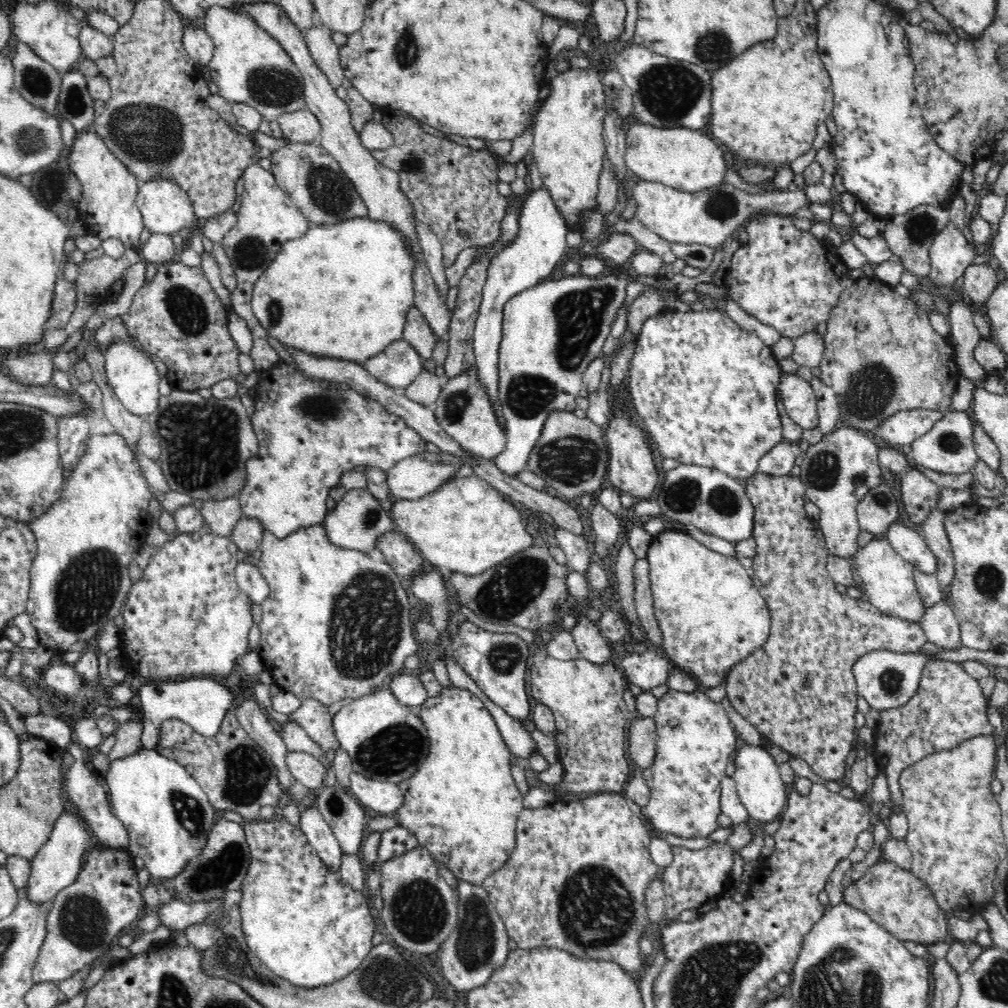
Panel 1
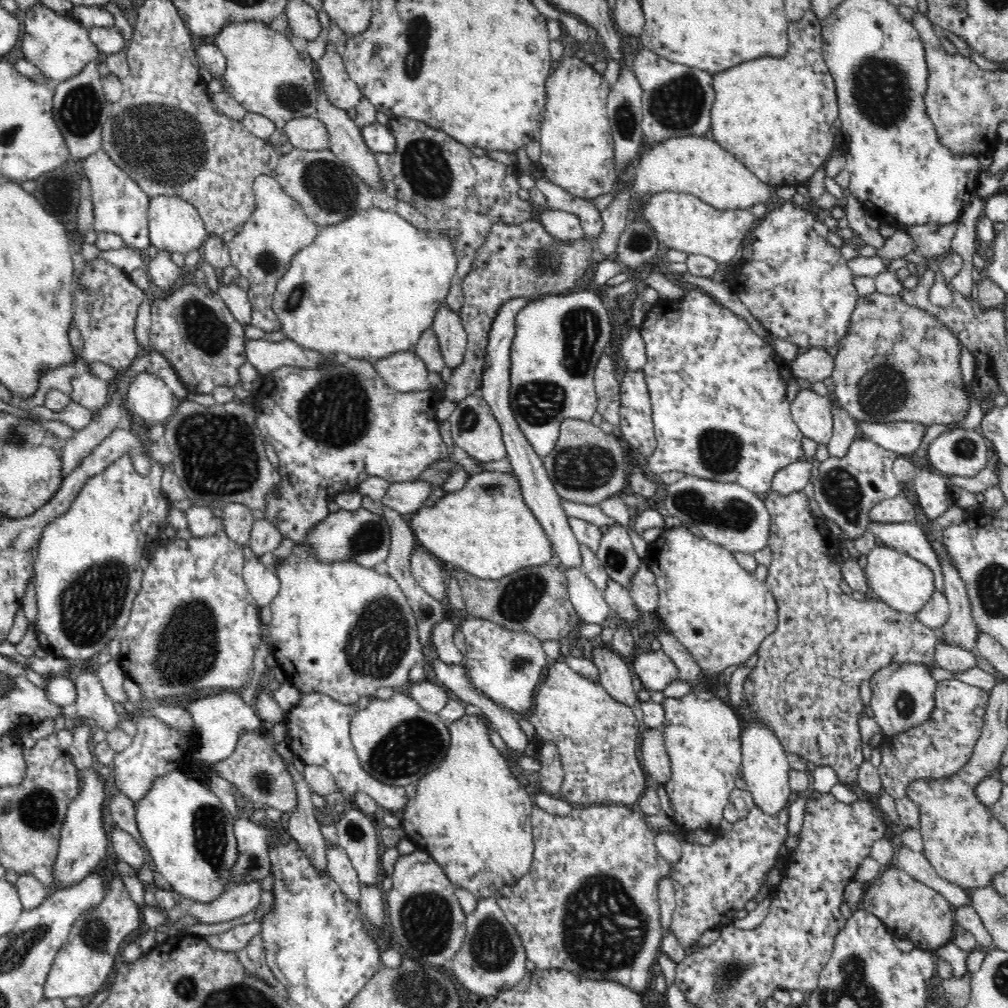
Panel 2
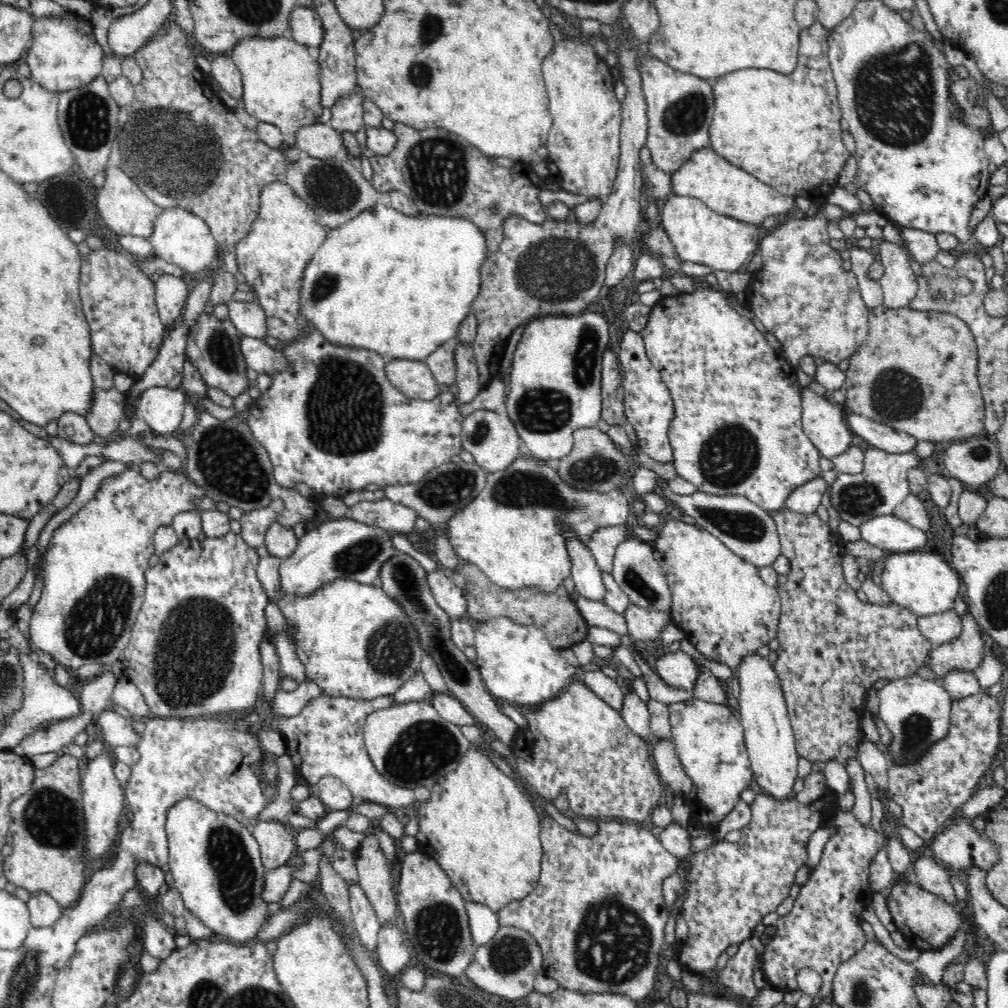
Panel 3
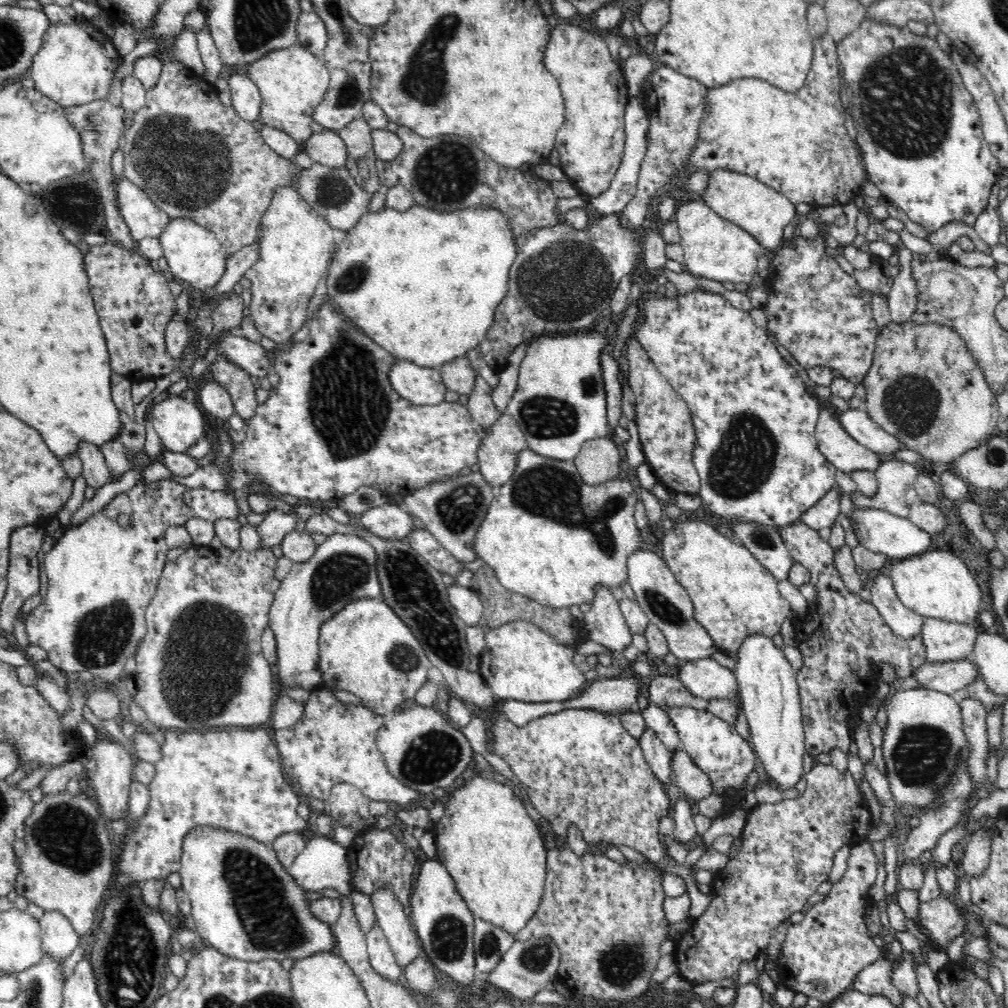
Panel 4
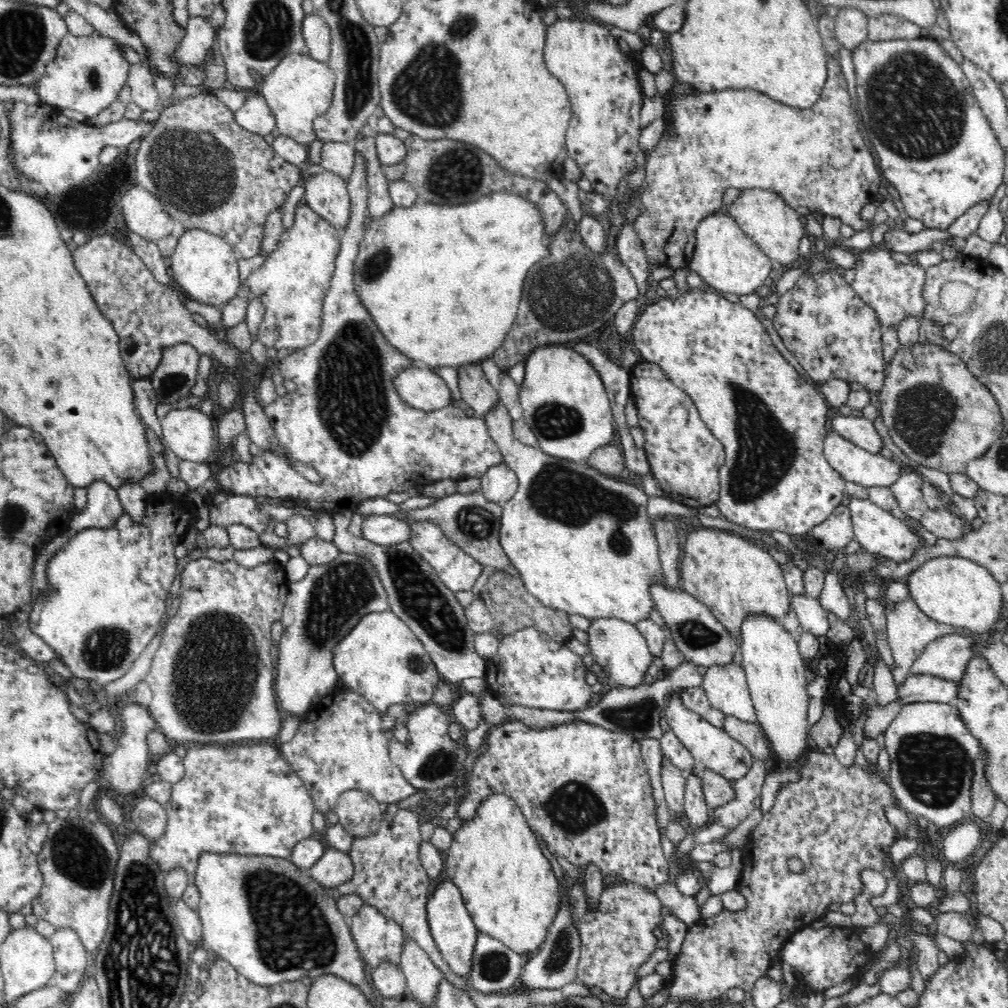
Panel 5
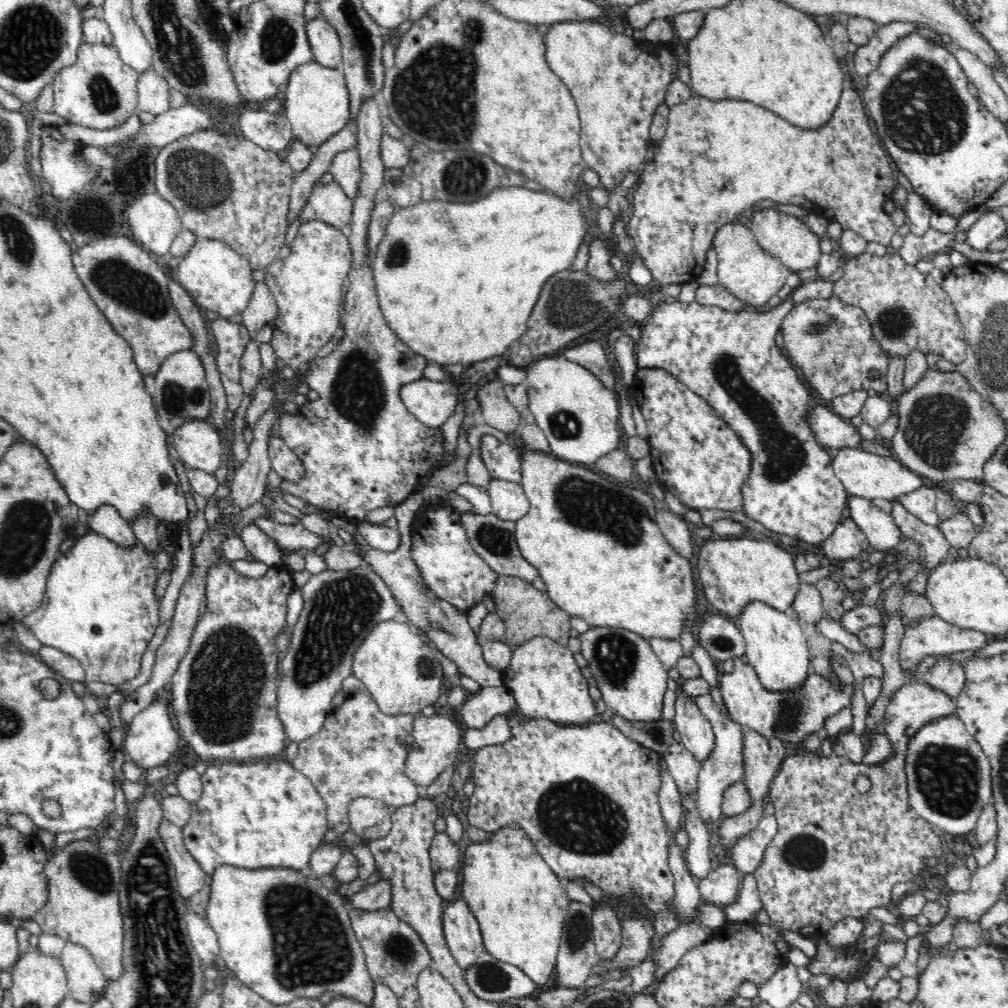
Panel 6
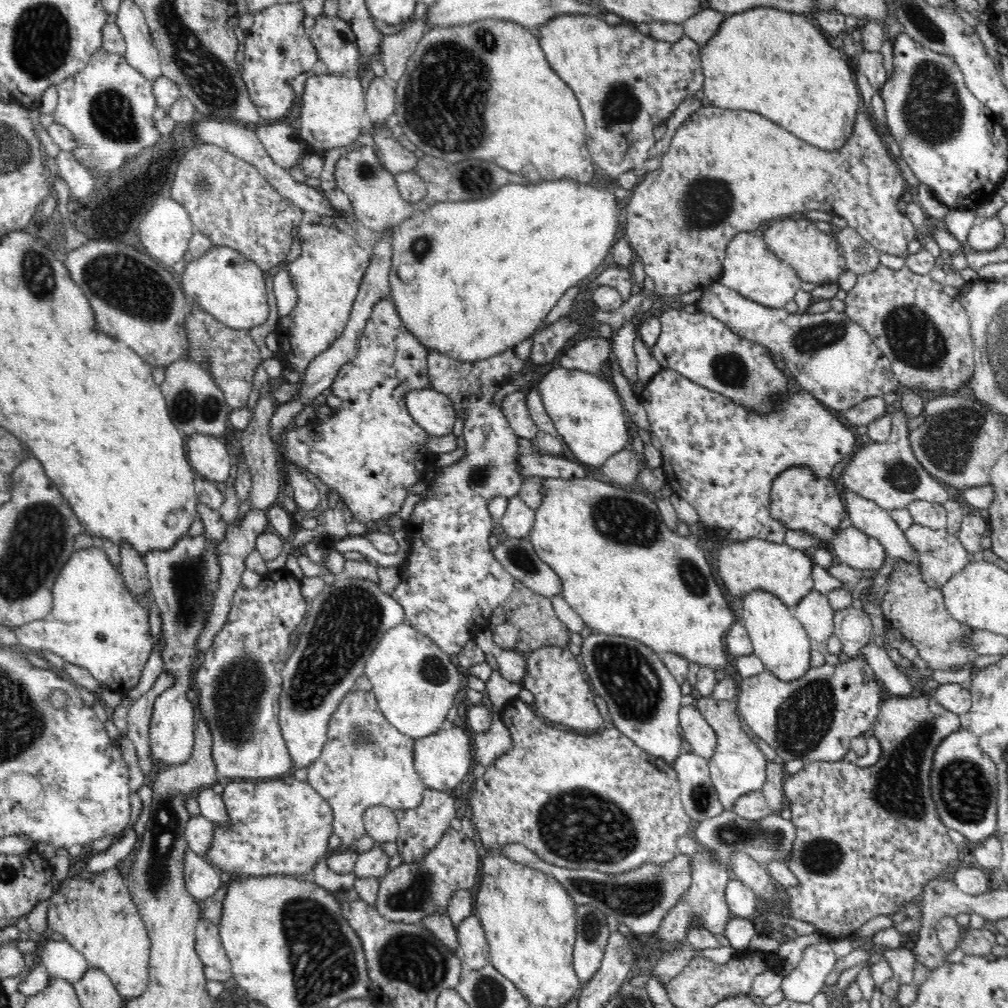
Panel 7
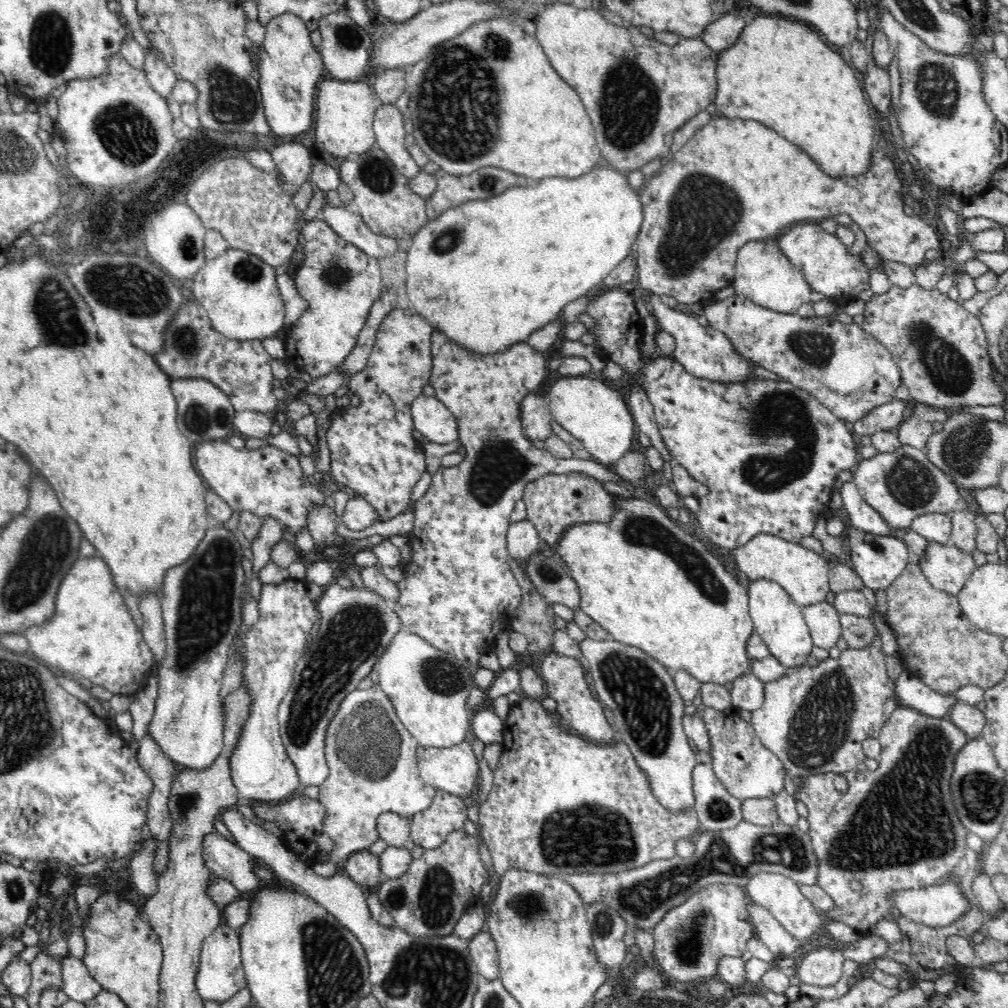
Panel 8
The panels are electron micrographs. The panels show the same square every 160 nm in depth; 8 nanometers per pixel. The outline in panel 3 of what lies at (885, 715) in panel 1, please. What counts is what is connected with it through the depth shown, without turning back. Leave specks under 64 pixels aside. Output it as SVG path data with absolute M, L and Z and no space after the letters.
M983 691L970 694L966 698L954 698L952 699L948 737L935 742L913 764L894 765L890 762L889 786L885 796L902 807L902 818L899 822L918 834L925 841L925 846L930 847L934 836L940 832L944 824L948 823L950 818L958 813L967 801L971 800L971 796L974 796L974 792L979 788L980 778L992 766L1001 741L1000 727L998 727L1000 714L1000 699Z

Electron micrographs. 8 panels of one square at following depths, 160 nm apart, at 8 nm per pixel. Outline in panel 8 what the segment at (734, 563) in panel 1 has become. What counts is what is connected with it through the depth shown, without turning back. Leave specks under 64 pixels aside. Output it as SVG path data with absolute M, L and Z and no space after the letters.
M764 533L754 536L753 540L733 551L738 570L742 574L746 574L749 582L758 579L774 580L786 590L786 593L801 608L826 600L826 594L831 590L828 559L819 553L804 548L799 543L792 543L780 539L778 536Z

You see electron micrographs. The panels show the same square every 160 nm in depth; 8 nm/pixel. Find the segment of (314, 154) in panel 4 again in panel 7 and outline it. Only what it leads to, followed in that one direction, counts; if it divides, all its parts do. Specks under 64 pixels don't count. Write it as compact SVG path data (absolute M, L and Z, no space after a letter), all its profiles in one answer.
M361 145L360 148L342 155L335 164L334 176L336 188L342 189L351 200L352 211L357 220L370 230L376 232L388 228L393 230L416 212L412 203L402 199L394 175L385 168L383 161L378 158L371 146Z

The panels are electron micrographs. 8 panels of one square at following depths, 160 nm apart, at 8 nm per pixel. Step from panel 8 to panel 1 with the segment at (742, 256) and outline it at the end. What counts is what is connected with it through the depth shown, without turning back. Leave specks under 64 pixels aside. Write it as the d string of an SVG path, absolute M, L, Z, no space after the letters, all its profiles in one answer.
M639 180L634 184L632 194L636 205L635 217L646 228L668 242L703 244L714 250L722 247L726 238L742 225L742 222L746 222L762 211L793 216L796 210L808 208L813 204L804 193L802 186L798 186L795 191L773 190L752 195L726 182L718 188L684 192L662 183Z

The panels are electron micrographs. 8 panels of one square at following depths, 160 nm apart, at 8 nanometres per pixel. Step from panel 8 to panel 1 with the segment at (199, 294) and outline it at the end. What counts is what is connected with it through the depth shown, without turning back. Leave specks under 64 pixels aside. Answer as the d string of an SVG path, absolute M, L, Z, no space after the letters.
M156 178L156 180L146 180L138 186L138 194L135 200L142 220L146 228L151 233L162 233L172 236L180 228L199 229L201 222L195 216L192 201L185 190L182 190L173 180L166 178Z

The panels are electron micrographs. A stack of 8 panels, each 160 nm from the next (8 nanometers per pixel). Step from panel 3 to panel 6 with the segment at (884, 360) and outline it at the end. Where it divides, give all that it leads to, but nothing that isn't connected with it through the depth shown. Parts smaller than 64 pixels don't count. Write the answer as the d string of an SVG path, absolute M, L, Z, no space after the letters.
M926 370L924 378L916 382L896 400L894 410L898 428L891 439L892 455L919 475L932 480L970 480L982 483L984 464L992 458L998 446L1006 440L1006 424L996 409L975 392L969 380L960 372Z

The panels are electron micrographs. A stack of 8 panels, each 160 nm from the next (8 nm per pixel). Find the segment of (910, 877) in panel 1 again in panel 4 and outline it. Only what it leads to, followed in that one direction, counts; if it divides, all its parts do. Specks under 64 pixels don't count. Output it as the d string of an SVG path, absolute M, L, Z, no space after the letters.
M947 896L920 902L919 920L931 934L932 941L929 945L940 950L945 950L956 936L965 935L966 920Z

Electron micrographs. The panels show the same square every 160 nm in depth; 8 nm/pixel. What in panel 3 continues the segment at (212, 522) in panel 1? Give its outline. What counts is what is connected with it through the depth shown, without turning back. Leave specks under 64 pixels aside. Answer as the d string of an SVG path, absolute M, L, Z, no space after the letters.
M275 500L266 508L243 511L239 520L242 530L239 536L252 548L264 546L268 526L278 520L282 510L284 510L284 503Z

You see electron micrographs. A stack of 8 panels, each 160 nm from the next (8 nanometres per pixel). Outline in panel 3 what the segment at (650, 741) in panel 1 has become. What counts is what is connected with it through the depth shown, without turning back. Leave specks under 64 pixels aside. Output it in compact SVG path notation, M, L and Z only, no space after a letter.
M662 739L654 746L654 759L656 771L662 782L666 782L675 794L692 791L692 780L682 769L681 760L677 756L676 748L670 739Z

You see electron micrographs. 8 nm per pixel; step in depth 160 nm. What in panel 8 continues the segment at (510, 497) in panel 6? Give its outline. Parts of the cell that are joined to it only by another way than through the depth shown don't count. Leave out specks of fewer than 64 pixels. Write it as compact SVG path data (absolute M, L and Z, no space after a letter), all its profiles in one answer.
M528 520L510 522L507 532L507 551L521 565L541 550L543 543L536 527Z

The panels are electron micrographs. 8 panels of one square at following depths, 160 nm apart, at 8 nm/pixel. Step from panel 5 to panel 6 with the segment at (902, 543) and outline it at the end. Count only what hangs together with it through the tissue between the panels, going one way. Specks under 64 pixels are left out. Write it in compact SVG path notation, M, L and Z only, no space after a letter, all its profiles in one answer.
M850 496L847 505L851 519L864 532L871 550L891 553L904 540L894 517L884 513L871 500Z

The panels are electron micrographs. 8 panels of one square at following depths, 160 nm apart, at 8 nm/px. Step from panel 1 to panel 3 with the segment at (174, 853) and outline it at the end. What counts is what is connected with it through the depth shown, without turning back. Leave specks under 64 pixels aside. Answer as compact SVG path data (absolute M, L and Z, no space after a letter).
M194 799L175 803L167 813L164 829L168 839L168 864L165 871L171 885L182 895L185 907L210 928L214 939L215 936L217 939L231 938L242 945L258 941L258 930L262 930L266 920L270 920L270 903L266 903L262 897L268 871L262 863L260 847L250 830L239 820L210 811Z

